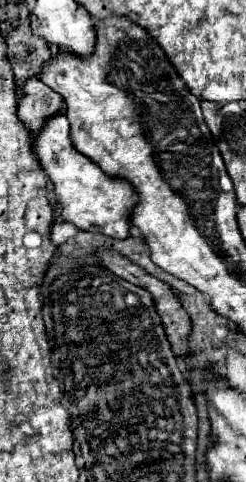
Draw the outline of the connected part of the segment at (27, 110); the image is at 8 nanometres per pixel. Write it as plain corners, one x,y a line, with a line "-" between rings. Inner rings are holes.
30,78
24,86
24,96
18,106
18,118
32,132
32,138
42,130
44,122
62,112
62,96
50,90
42,80

